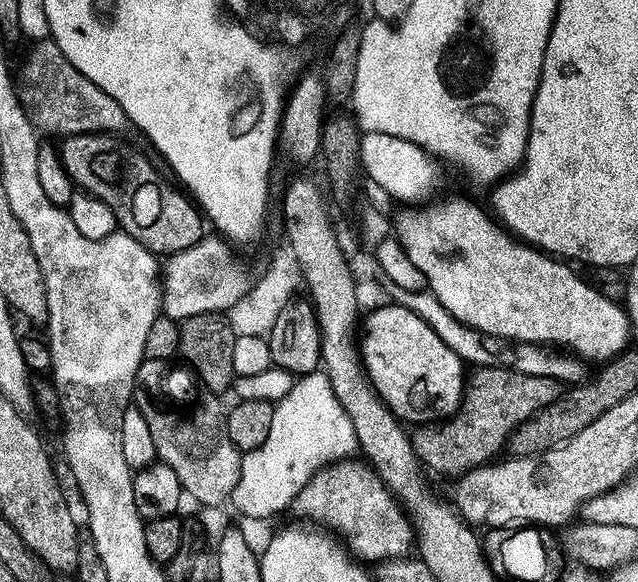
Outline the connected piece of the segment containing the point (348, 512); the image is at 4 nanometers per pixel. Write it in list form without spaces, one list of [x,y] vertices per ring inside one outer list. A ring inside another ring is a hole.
[[[358,458],[340,460],[319,470],[294,496],[292,511],[311,520],[311,525],[329,530],[345,545],[349,555],[362,562],[397,560],[405,557],[415,543],[414,525],[397,496],[389,492],[369,463]]]

